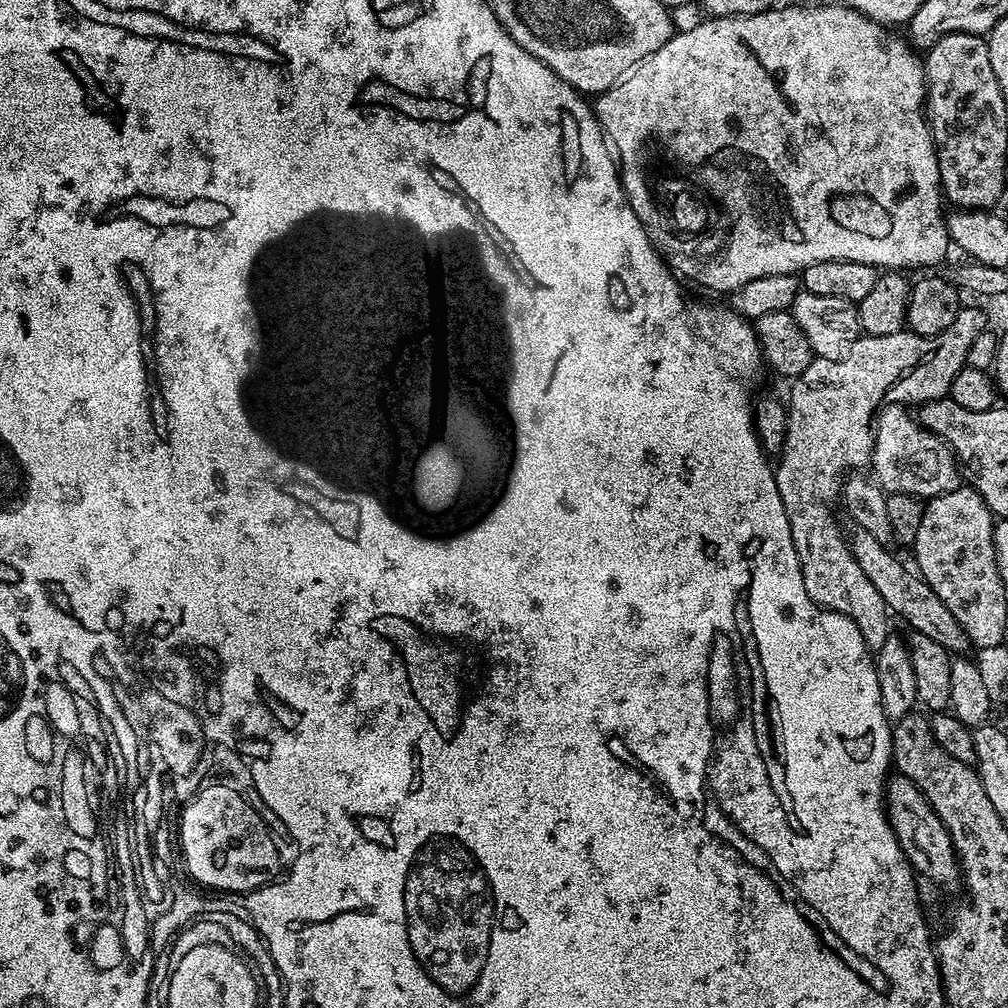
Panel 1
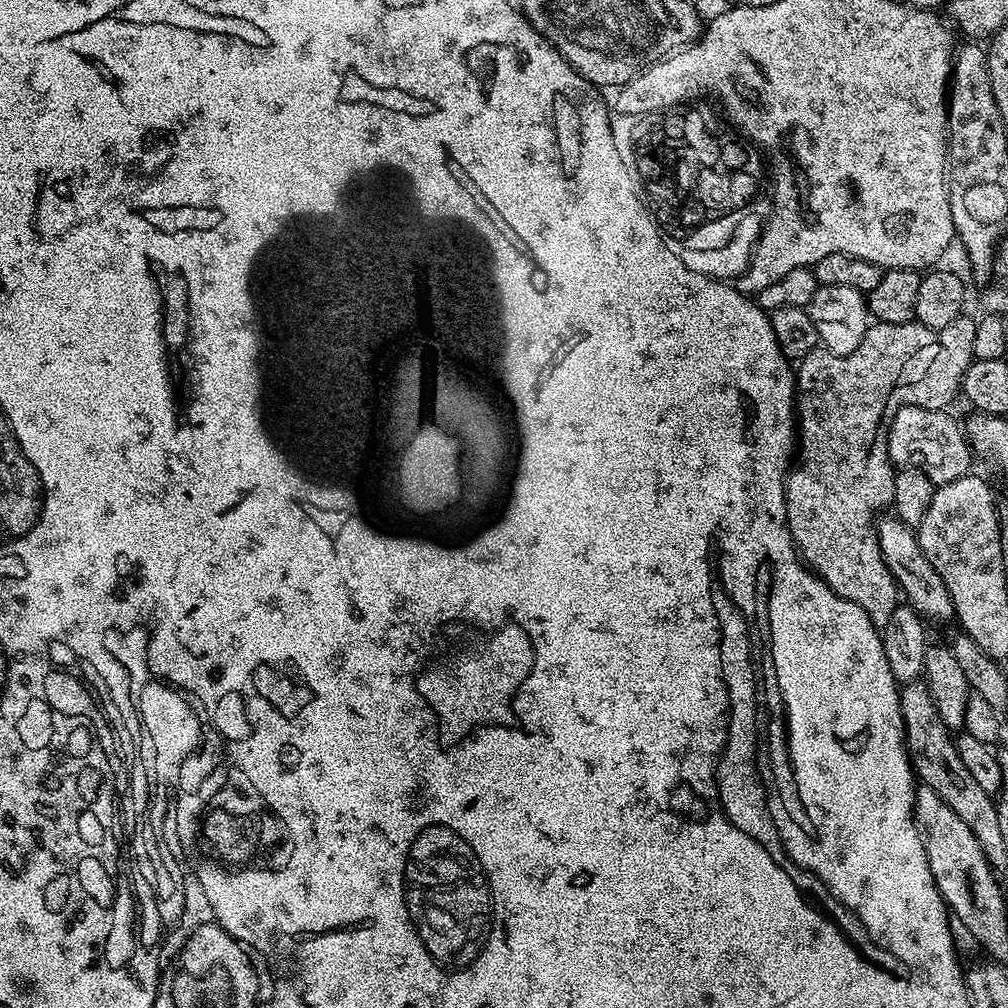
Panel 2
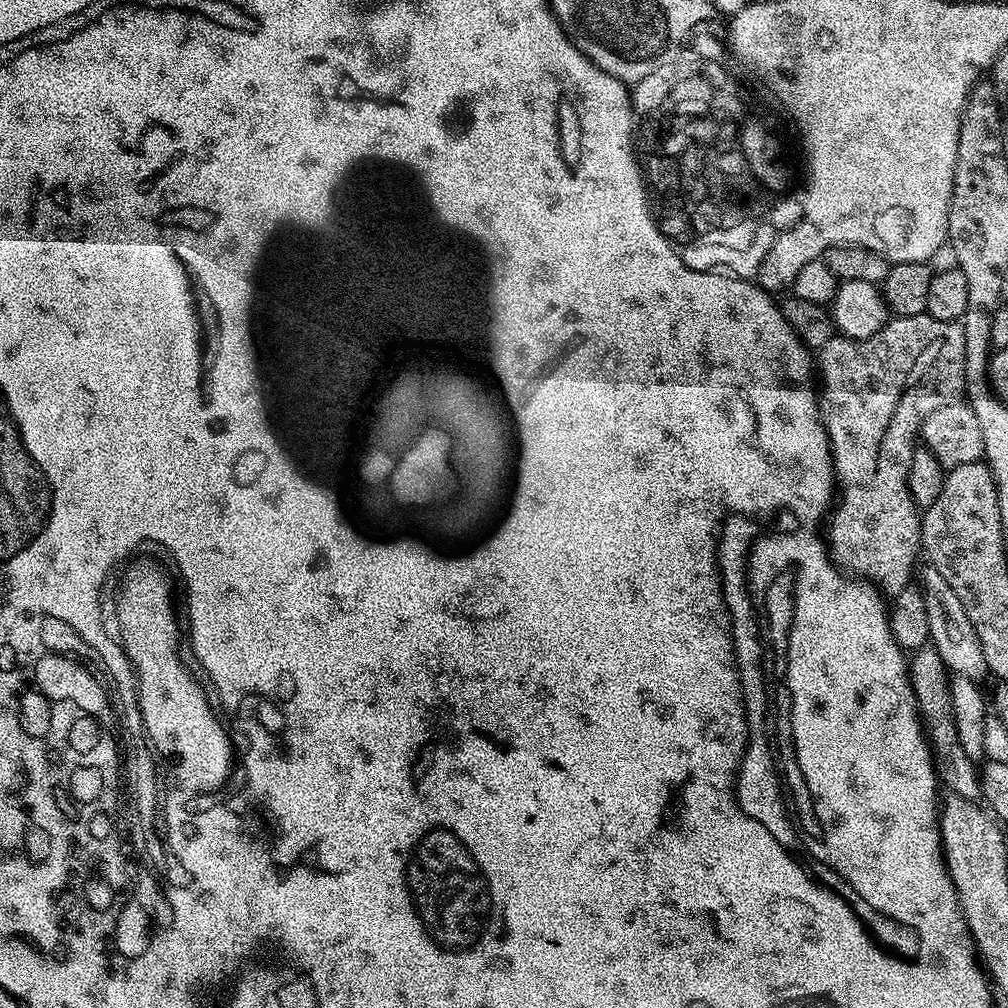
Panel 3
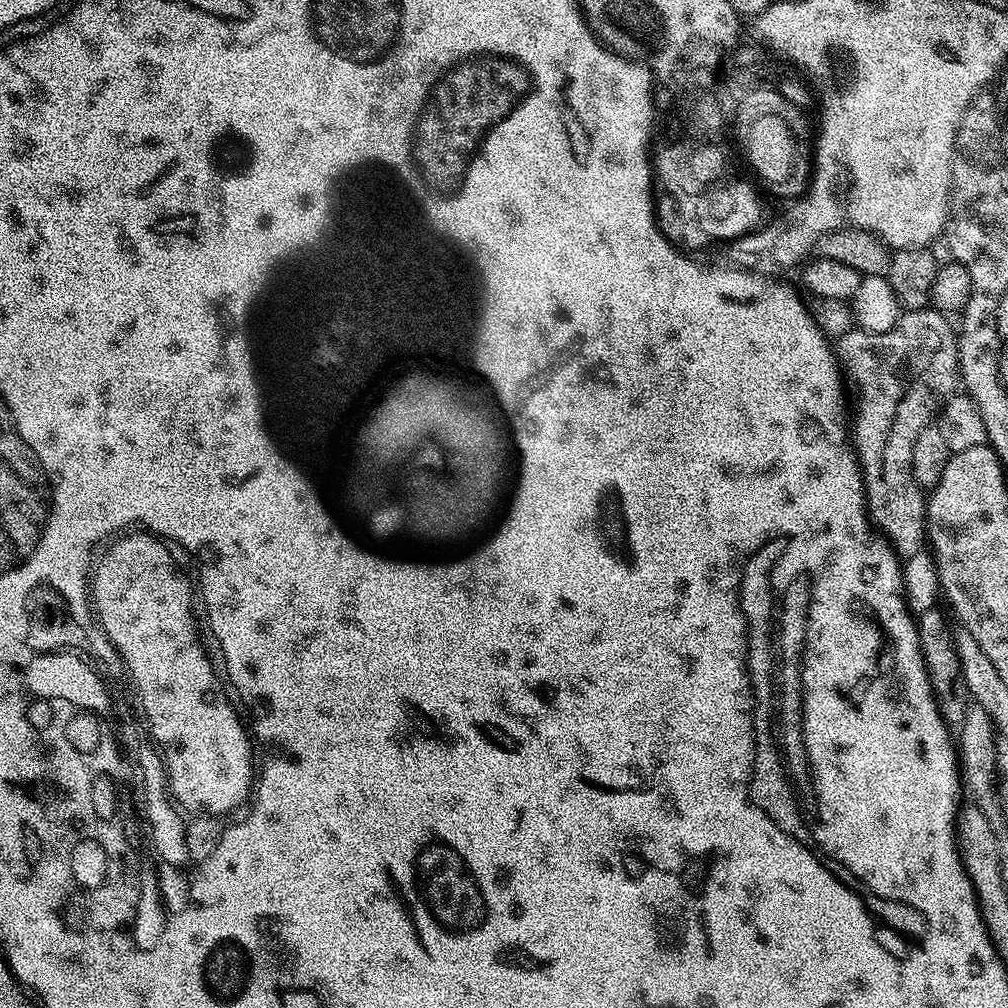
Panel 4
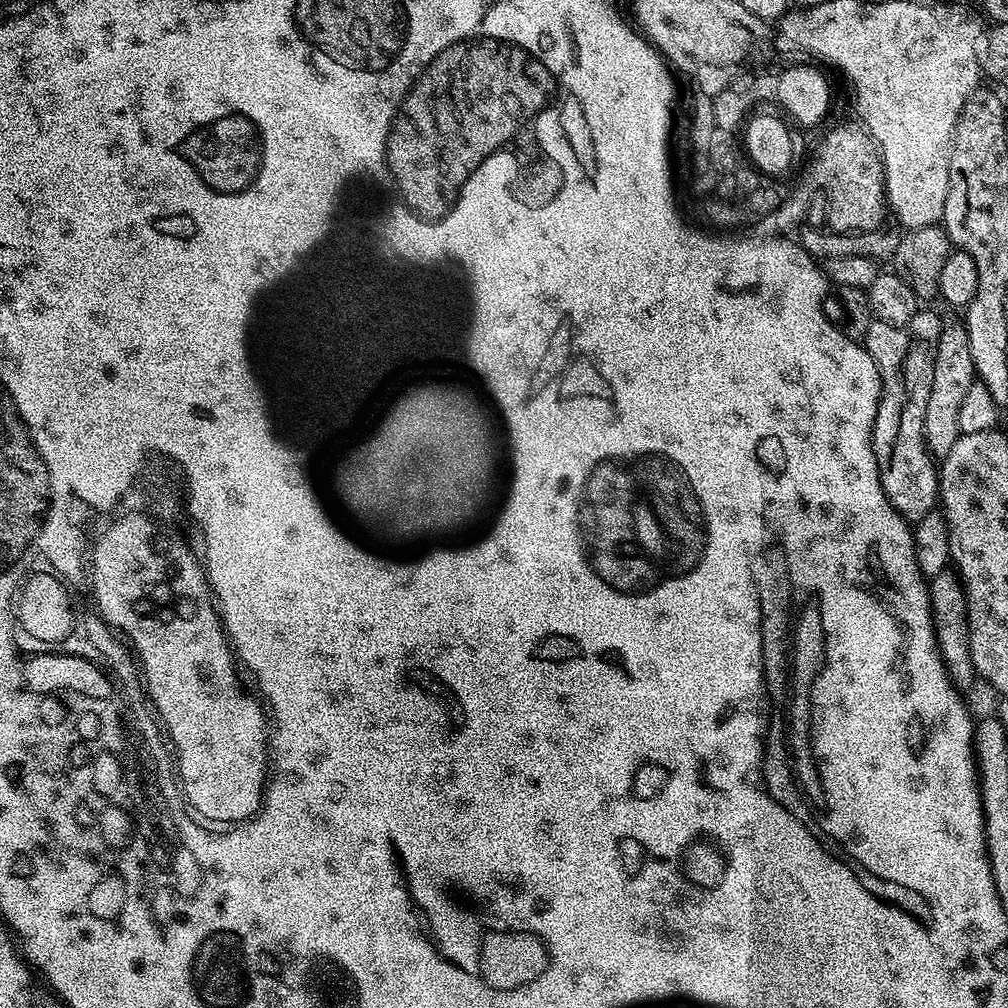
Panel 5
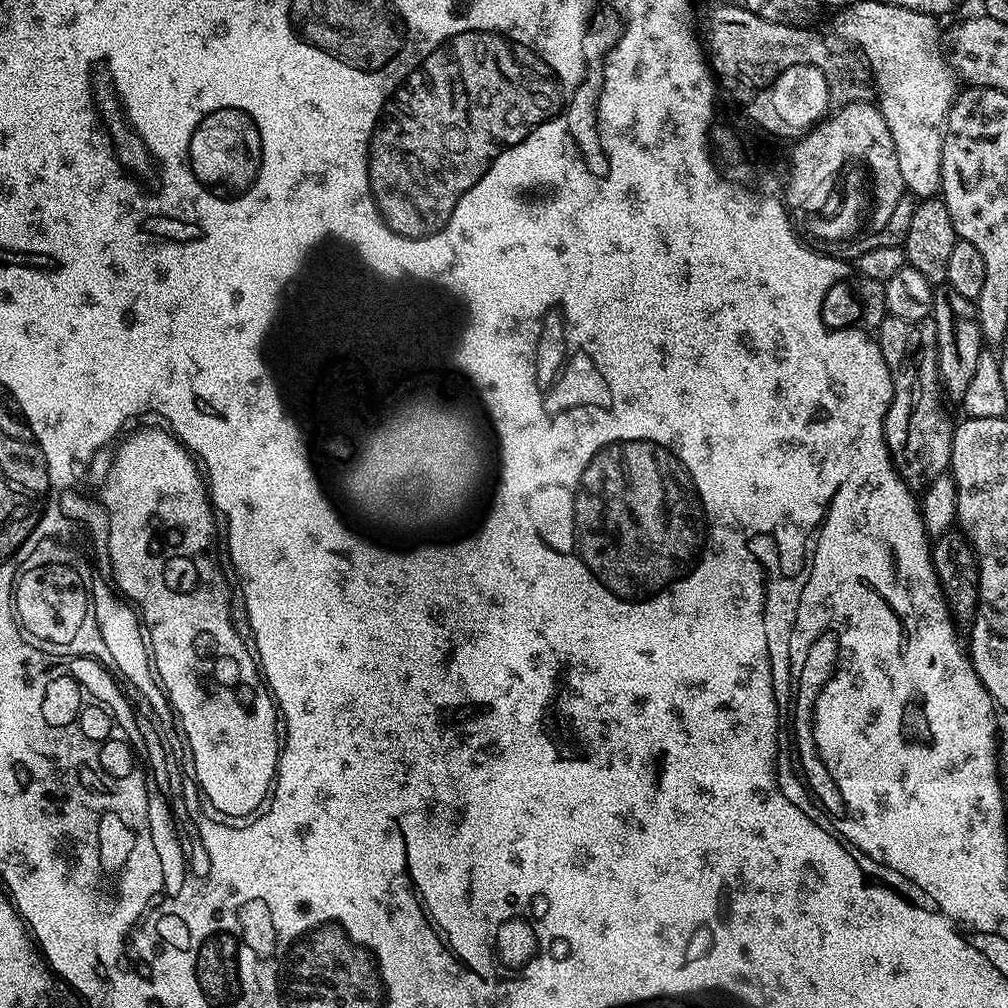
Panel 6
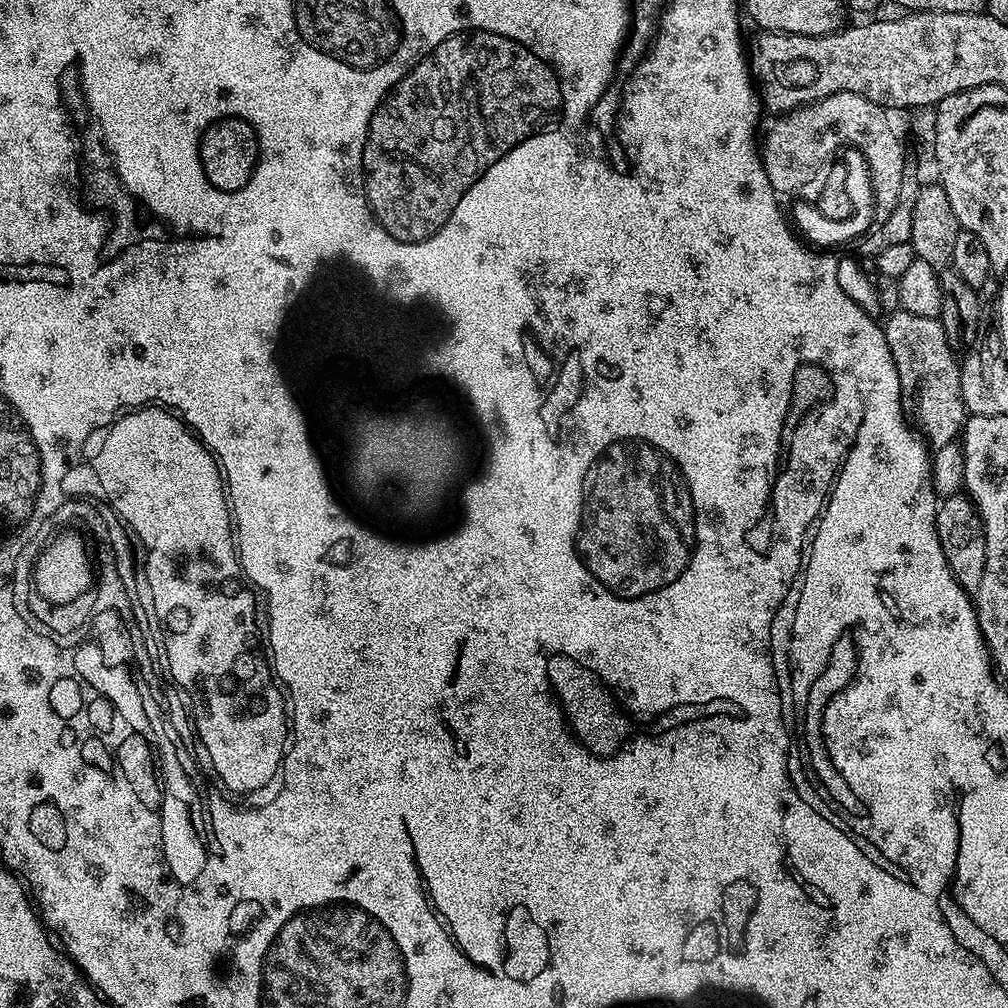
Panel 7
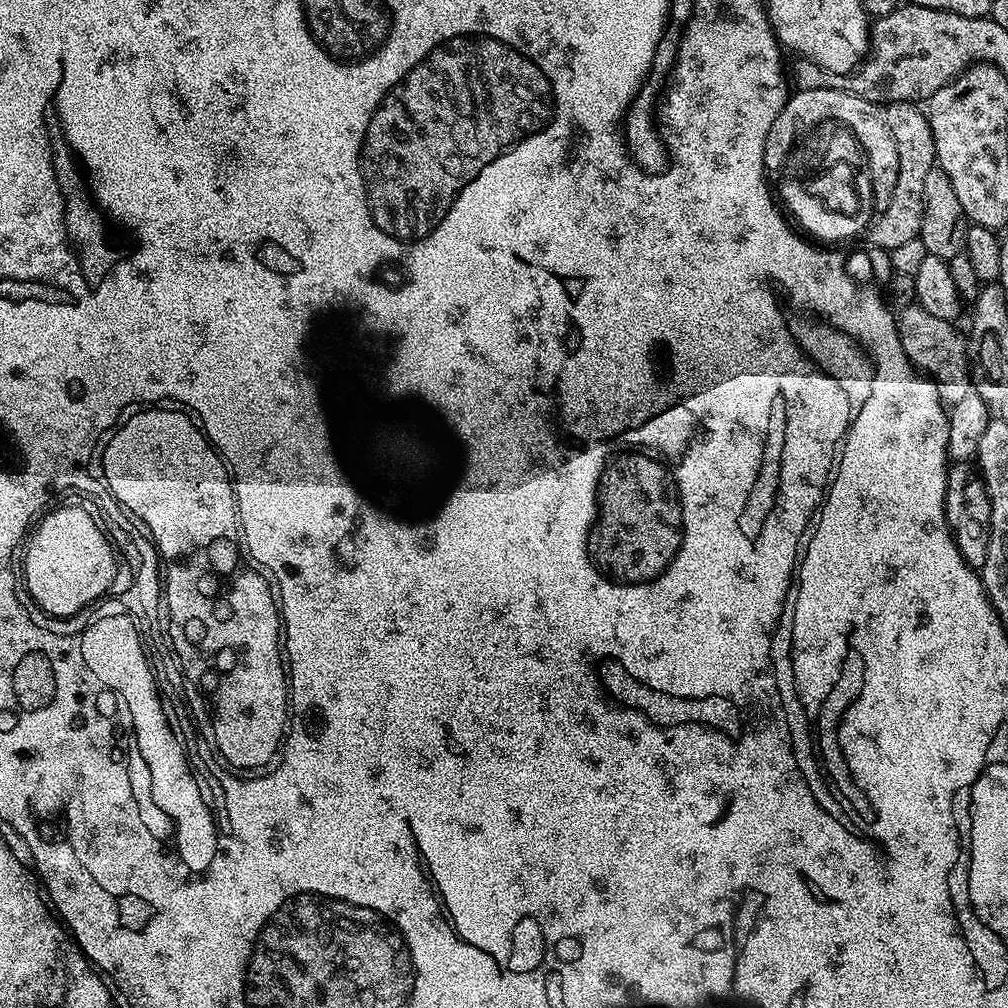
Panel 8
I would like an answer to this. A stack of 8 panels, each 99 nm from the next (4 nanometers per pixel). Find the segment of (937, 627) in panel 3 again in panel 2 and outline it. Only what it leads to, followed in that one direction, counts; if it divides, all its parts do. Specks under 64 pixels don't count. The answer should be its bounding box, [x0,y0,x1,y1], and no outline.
[876,514,956,621]

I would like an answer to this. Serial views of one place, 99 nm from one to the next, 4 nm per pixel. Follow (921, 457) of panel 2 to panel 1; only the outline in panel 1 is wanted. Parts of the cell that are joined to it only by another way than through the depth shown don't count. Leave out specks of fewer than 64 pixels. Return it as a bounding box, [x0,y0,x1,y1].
[870,404,962,498]

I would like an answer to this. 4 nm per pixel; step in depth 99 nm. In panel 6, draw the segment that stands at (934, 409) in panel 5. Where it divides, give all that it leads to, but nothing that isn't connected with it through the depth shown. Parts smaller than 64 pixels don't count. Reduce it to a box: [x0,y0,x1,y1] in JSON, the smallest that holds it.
[930,282,986,401]

